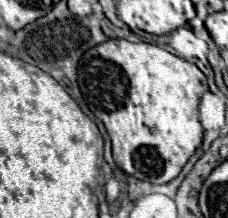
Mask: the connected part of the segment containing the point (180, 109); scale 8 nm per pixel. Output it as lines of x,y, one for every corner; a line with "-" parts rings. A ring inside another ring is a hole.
113,38
97,44
79,60
79,88
89,110
105,124
113,142
113,158
117,166
139,180
165,184
179,176
185,162
203,142
203,126
199,122
199,100
209,90
205,74
191,62
147,42
129,42

